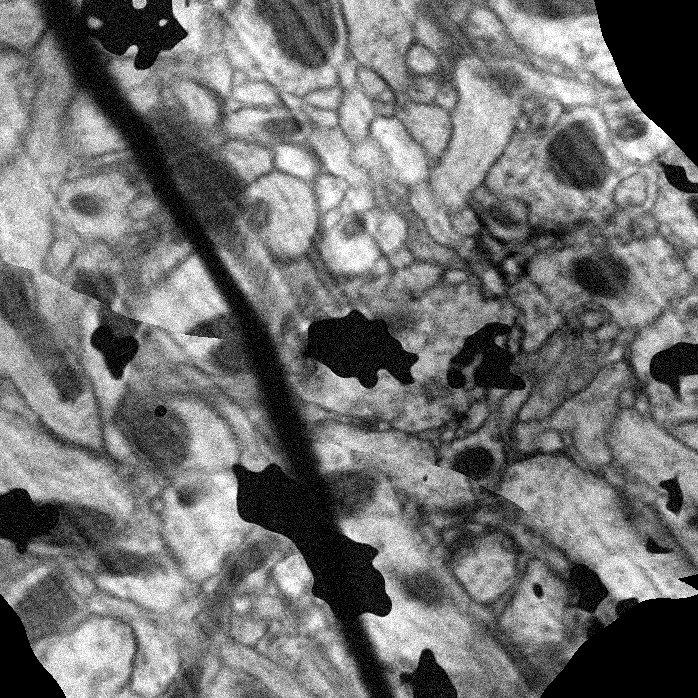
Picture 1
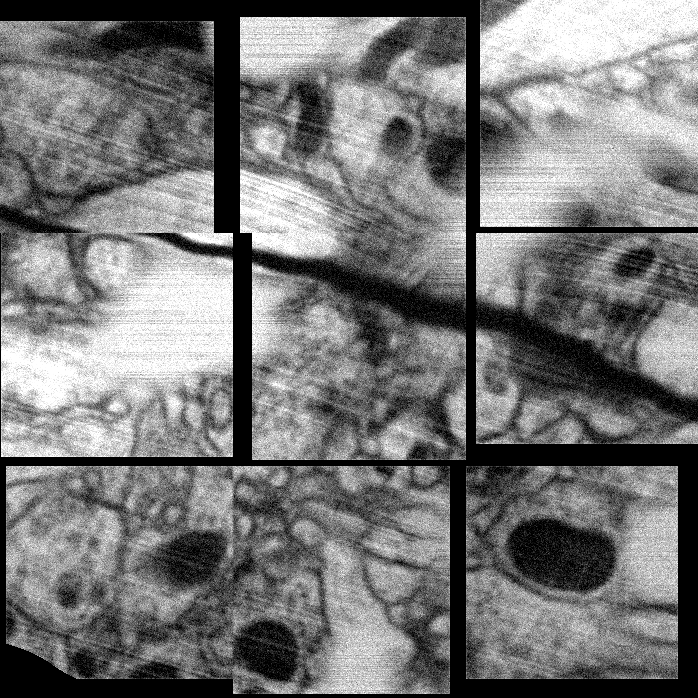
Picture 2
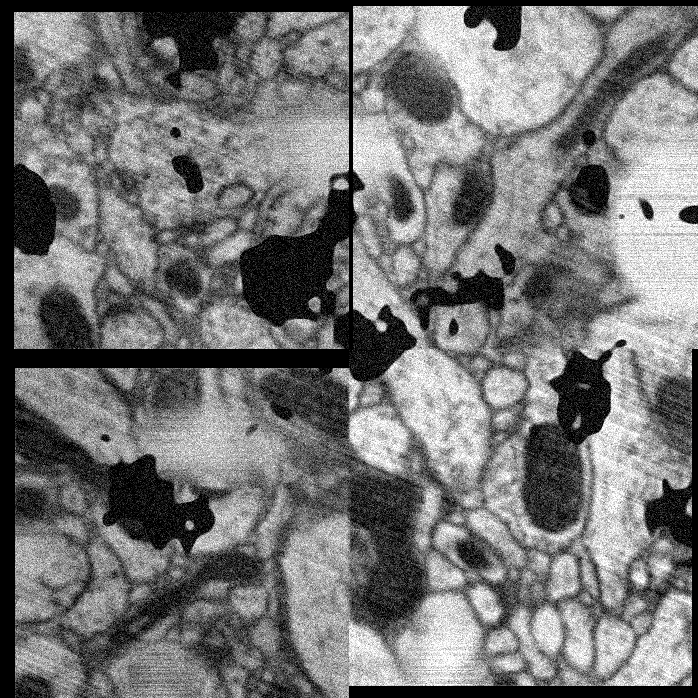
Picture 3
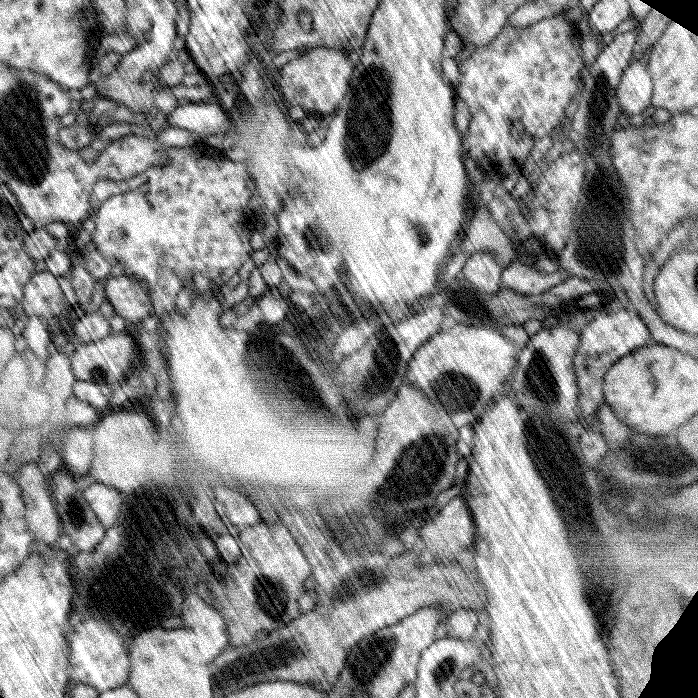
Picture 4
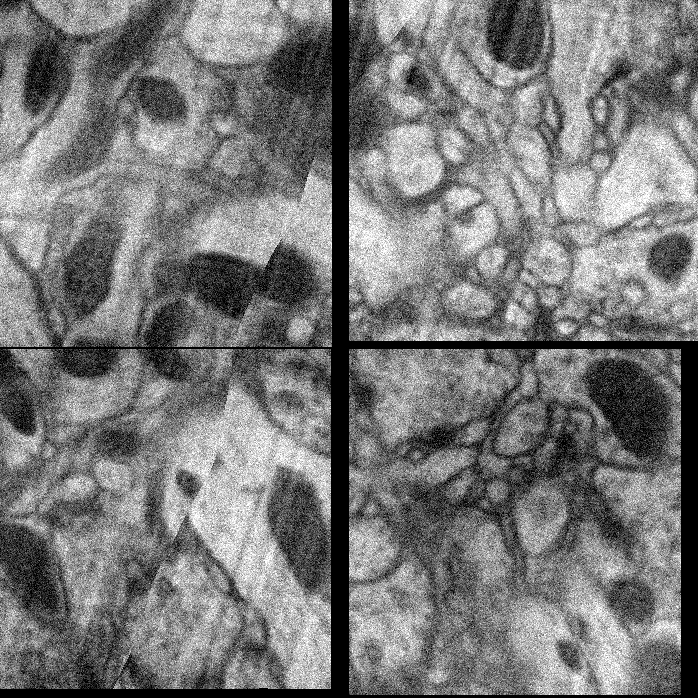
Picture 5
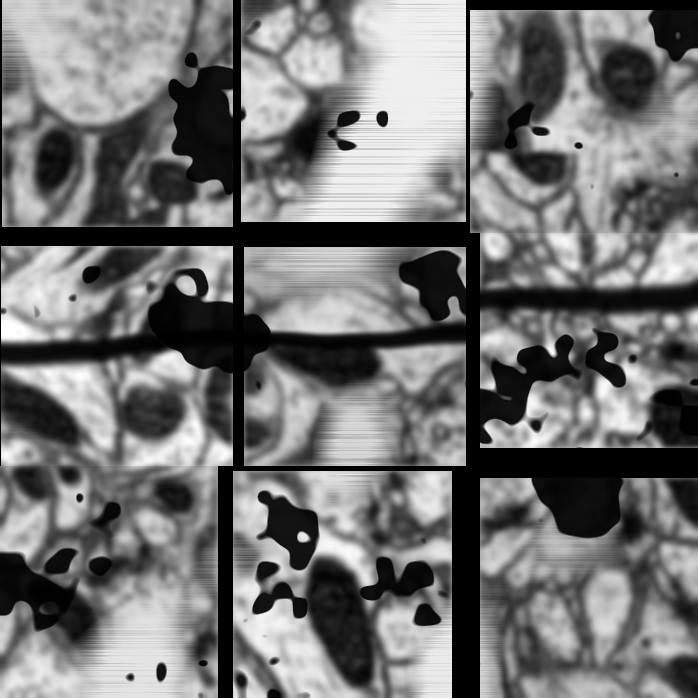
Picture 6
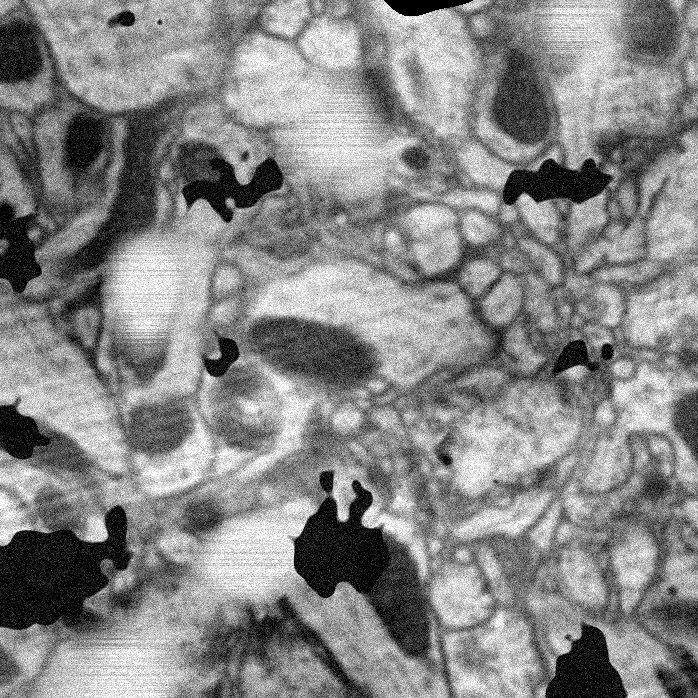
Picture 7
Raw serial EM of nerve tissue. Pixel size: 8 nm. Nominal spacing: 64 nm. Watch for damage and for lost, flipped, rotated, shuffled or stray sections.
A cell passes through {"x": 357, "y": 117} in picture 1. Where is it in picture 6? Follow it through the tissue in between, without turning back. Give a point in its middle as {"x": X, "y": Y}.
{"x": 555, "y": 217}

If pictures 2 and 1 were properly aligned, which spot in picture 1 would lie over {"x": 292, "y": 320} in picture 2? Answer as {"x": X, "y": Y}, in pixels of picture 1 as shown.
{"x": 364, "y": 409}

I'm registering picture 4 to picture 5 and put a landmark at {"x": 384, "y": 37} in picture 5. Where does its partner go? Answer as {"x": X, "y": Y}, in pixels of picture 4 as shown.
{"x": 64, "y": 592}

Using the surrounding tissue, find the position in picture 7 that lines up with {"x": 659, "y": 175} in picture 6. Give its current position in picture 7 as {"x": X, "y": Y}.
{"x": 641, "y": 125}

